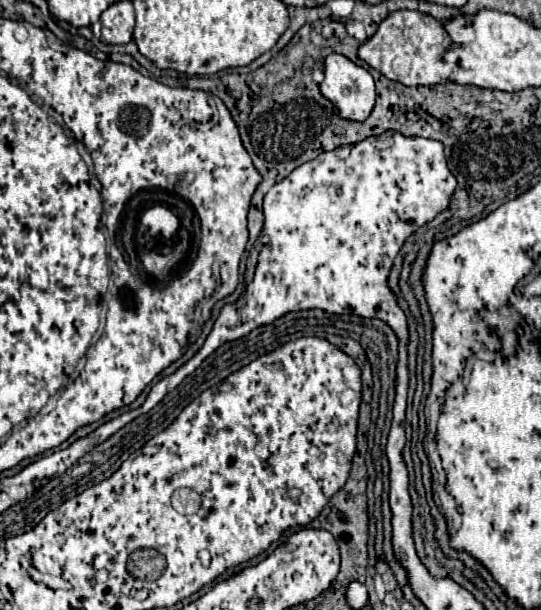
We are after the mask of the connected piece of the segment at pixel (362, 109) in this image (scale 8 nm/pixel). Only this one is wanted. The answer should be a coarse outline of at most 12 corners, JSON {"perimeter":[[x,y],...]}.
{"perimeter":[[342,54],[324,62],[320,94],[342,120],[364,122],[374,78]]}

